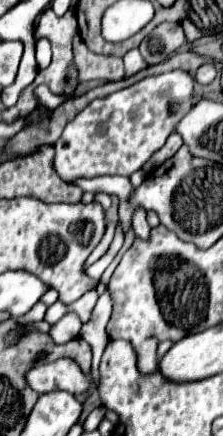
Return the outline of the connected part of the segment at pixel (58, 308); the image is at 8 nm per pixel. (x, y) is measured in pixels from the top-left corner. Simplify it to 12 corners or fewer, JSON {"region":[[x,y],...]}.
{"region":[[57,300],[48,307],[44,321],[54,325],[68,307]]}

